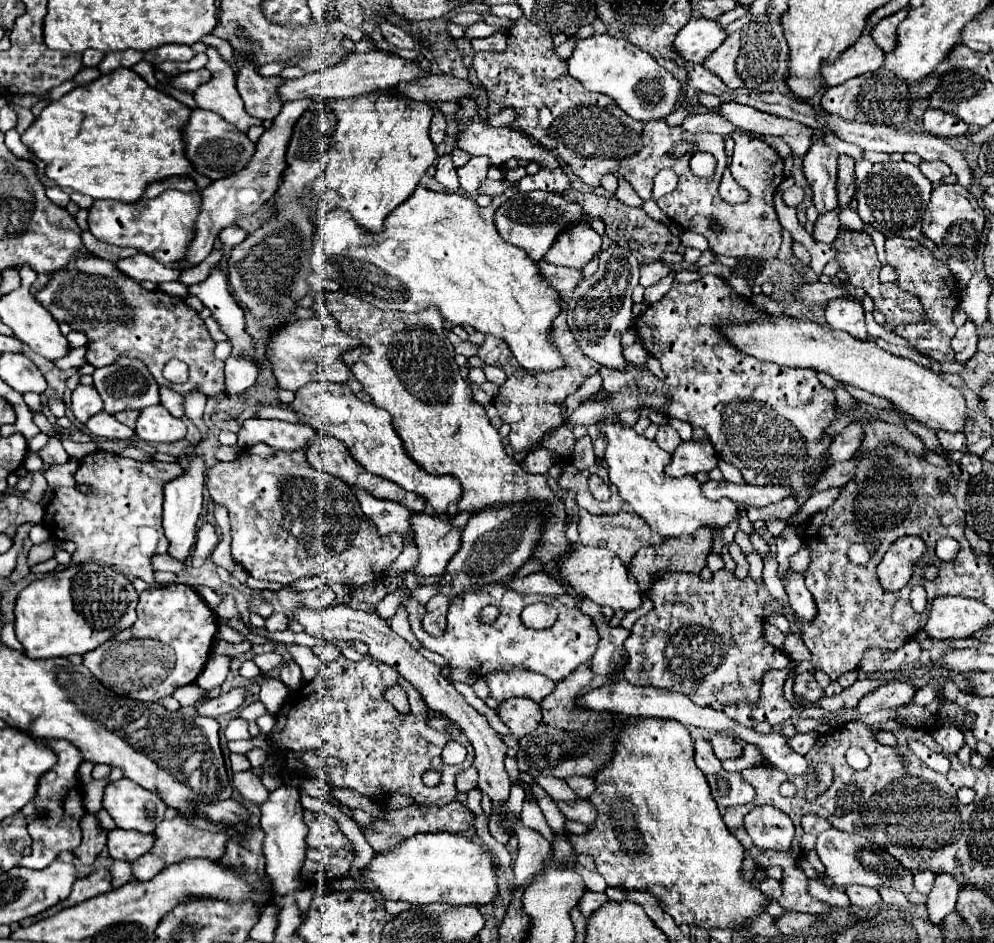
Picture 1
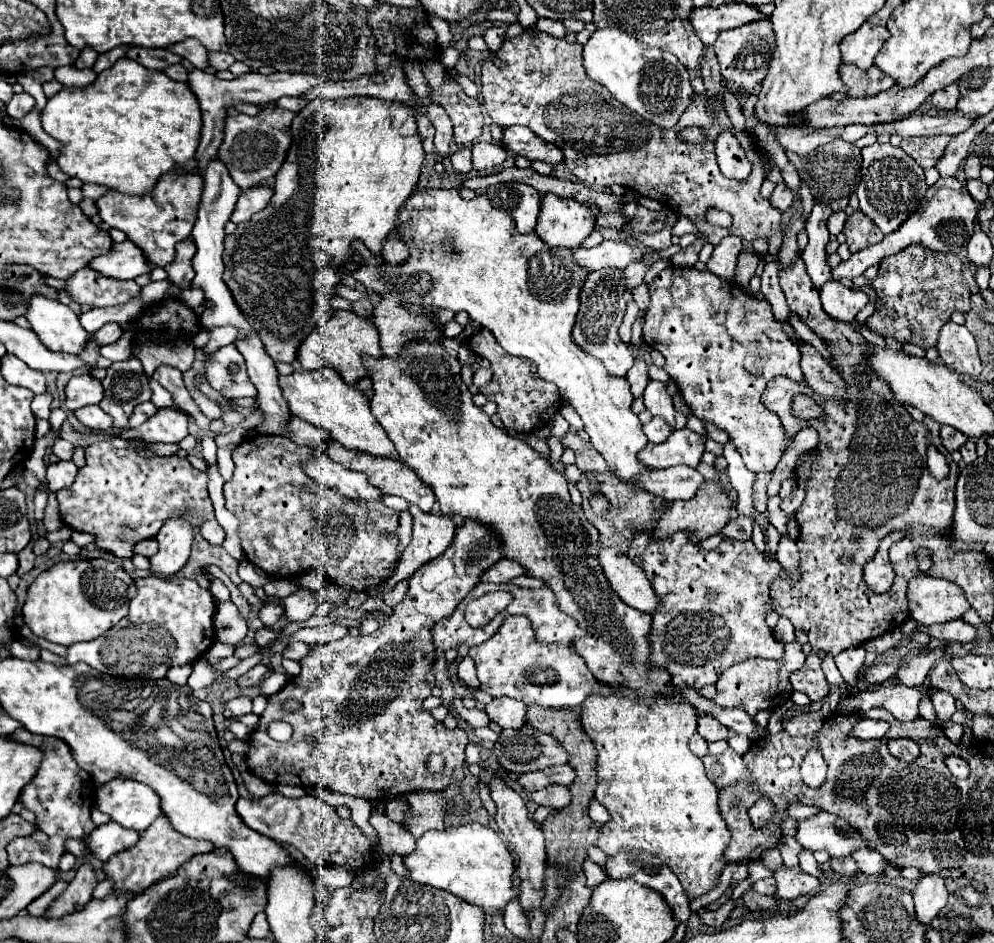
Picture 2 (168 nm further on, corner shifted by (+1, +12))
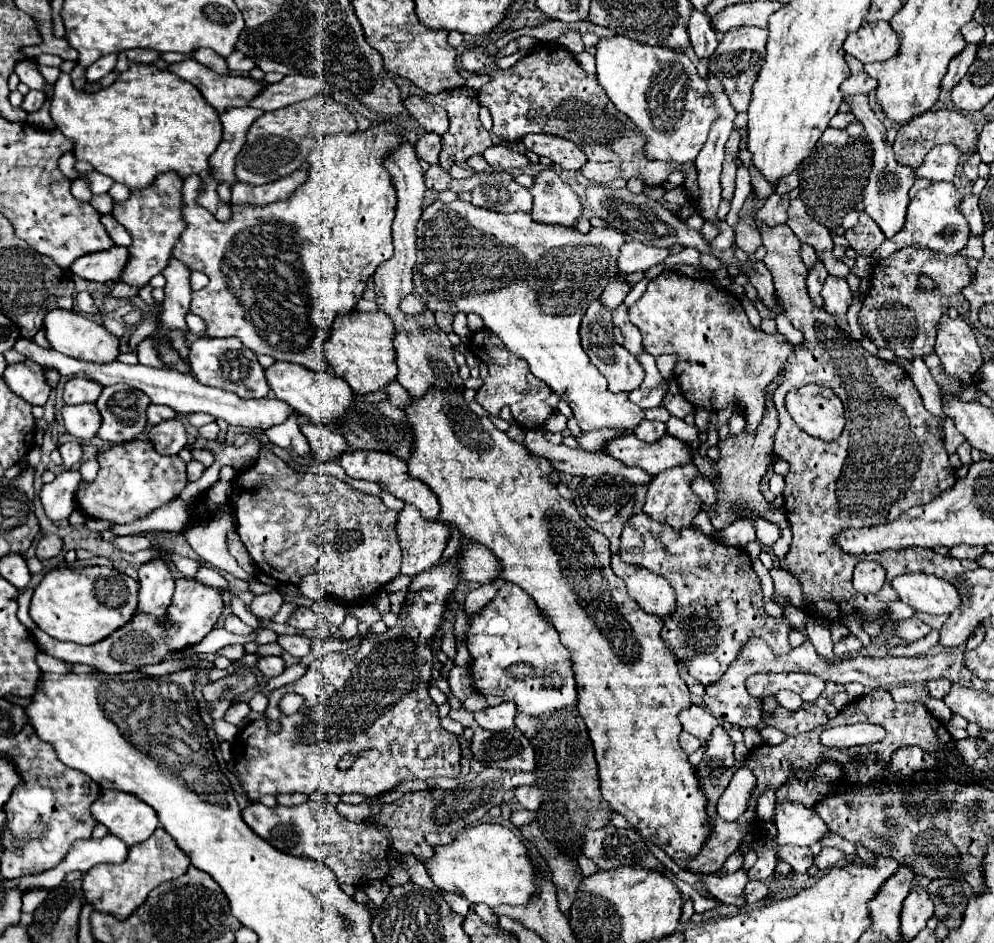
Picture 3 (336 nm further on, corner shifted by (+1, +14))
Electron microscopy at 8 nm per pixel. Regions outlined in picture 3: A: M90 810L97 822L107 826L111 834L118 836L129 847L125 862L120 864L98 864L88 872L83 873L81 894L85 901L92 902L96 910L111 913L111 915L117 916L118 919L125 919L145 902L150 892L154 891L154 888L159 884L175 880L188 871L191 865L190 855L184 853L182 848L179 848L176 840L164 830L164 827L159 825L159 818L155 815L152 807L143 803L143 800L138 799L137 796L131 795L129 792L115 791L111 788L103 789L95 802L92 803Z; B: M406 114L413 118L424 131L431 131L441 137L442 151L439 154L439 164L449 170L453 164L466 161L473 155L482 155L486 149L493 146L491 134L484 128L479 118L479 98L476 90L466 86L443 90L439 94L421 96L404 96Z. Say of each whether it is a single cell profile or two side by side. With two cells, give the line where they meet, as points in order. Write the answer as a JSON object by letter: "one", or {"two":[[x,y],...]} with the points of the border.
{"A":{"two":[[159,825],[145,839],[129,847]]},"B":{"two":[[424,98],[437,103],[446,112],[449,123],[446,133],[440,136]]}}

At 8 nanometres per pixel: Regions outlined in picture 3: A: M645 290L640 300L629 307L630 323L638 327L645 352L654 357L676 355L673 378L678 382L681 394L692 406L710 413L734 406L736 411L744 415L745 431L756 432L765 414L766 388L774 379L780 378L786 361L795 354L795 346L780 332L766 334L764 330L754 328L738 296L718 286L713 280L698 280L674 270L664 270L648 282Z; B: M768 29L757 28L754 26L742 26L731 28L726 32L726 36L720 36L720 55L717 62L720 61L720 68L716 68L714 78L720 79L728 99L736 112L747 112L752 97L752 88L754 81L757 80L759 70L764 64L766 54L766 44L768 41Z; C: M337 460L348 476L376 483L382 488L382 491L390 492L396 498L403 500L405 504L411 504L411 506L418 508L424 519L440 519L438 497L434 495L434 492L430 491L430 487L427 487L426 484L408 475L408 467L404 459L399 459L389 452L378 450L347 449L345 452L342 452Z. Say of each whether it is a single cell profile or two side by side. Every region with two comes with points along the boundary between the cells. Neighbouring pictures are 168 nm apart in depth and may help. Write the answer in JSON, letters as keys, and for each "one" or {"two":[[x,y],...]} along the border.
{"A":"one","B":"one","C":"one"}

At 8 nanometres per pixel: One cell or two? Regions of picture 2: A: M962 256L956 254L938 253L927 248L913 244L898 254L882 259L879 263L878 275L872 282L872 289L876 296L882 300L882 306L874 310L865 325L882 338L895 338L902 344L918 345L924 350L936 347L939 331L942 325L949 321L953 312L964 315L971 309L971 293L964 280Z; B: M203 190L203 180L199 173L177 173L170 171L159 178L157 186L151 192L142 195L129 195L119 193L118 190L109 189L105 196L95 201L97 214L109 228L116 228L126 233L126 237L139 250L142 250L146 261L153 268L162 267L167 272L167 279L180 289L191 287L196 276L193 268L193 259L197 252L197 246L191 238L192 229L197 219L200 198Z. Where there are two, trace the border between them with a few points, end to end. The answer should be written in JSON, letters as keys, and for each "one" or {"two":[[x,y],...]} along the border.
{"A":"one","B":{"two":[[190,237],[183,239],[174,248],[173,259],[164,268]]}}

